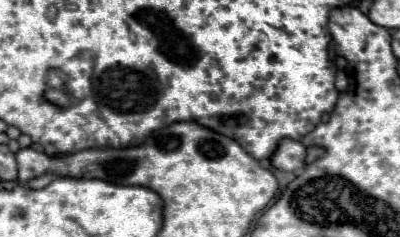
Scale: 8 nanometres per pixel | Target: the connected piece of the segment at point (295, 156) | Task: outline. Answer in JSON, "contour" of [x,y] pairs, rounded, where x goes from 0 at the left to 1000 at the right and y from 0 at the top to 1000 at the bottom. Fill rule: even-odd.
{"contour":[[[713,586],[703,595],[693,646],[683,654],[683,696],[688,713],[708,713],[708,722],[743,722],[763,705],[763,662],[768,662],[768,629],[758,603]]]}

